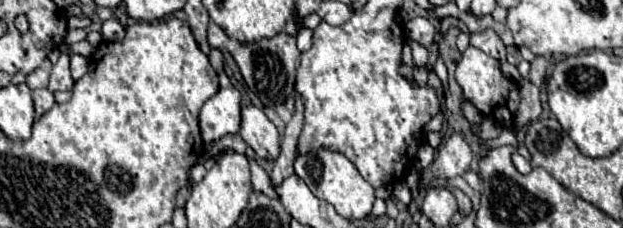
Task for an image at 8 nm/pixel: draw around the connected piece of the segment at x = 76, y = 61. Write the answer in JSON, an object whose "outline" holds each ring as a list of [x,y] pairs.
{"outline":[[[73,56],[71,58],[71,74],[75,80],[79,80],[87,72],[87,60],[83,56]]]}

